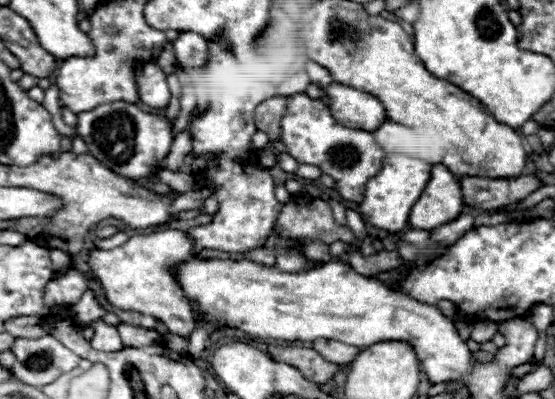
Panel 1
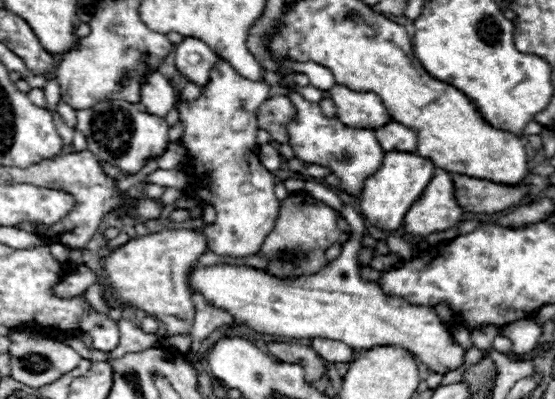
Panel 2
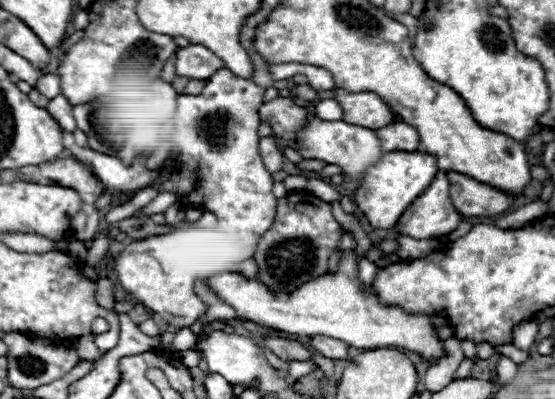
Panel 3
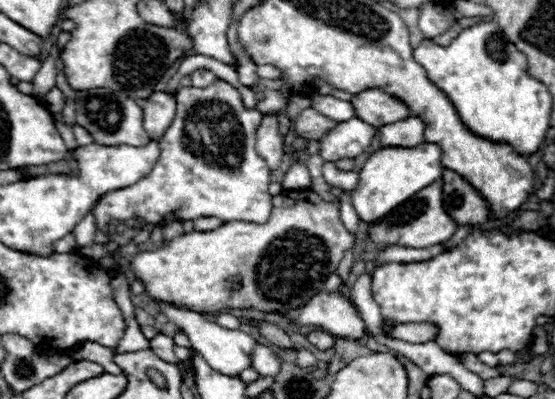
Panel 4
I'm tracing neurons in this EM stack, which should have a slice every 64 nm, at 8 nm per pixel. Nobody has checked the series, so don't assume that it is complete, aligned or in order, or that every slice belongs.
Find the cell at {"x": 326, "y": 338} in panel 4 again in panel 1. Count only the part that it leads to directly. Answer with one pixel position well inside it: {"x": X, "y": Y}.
{"x": 337, "y": 353}

